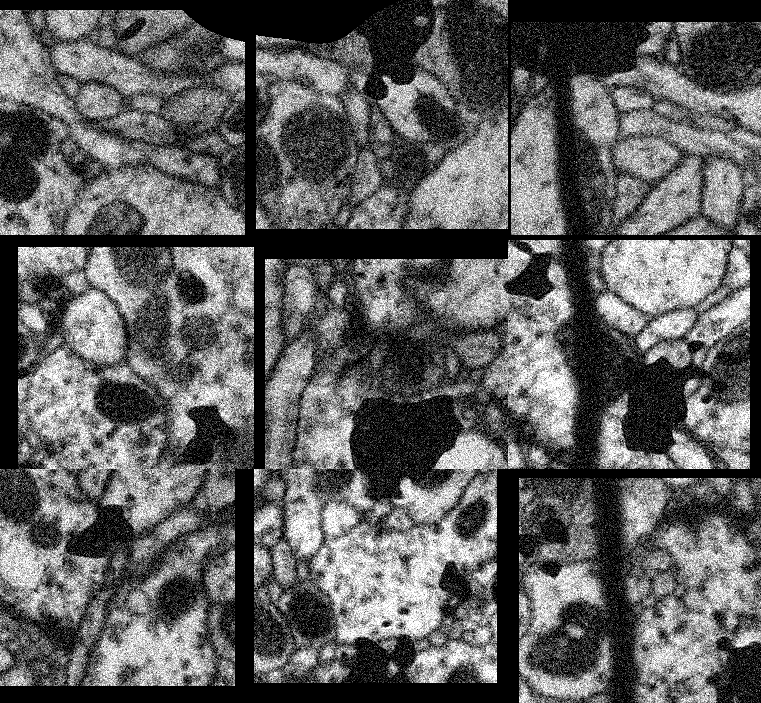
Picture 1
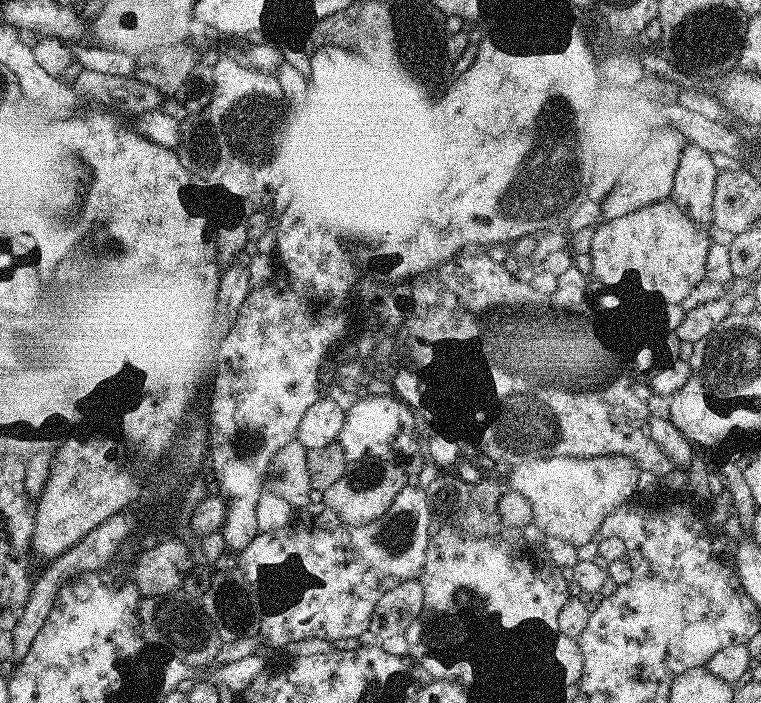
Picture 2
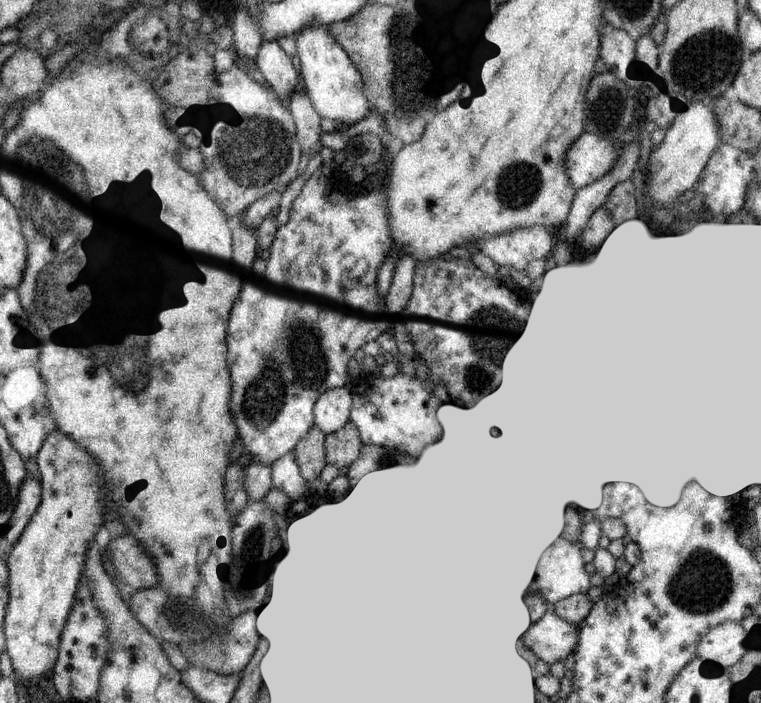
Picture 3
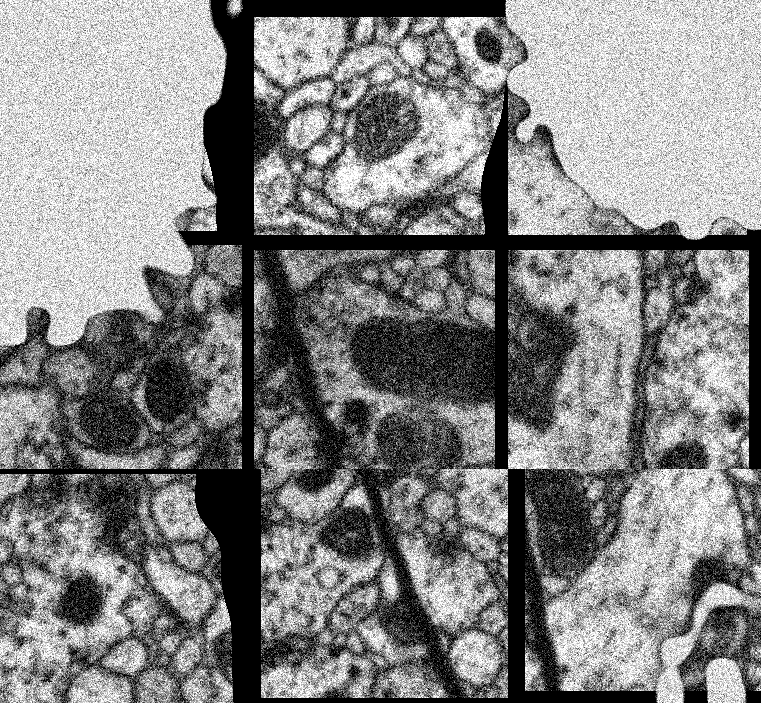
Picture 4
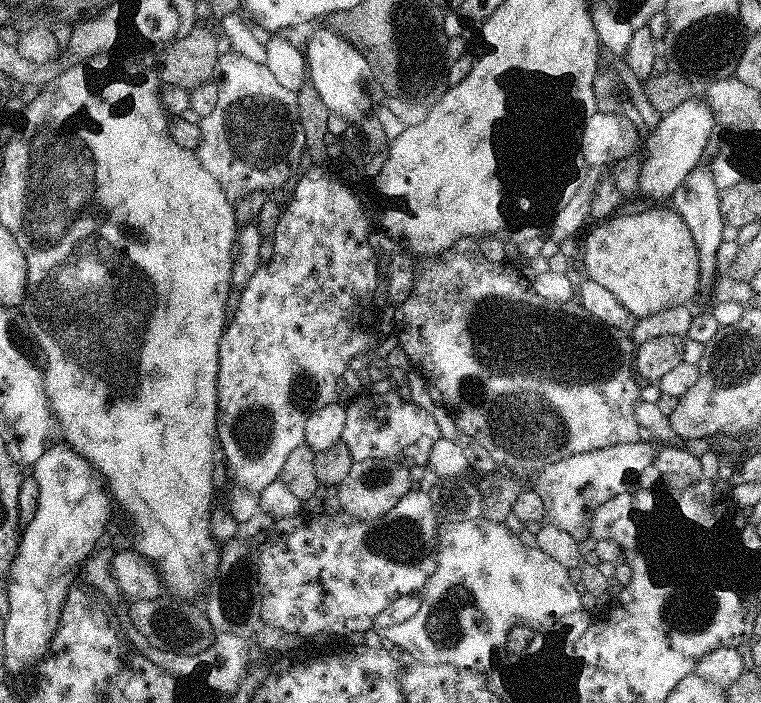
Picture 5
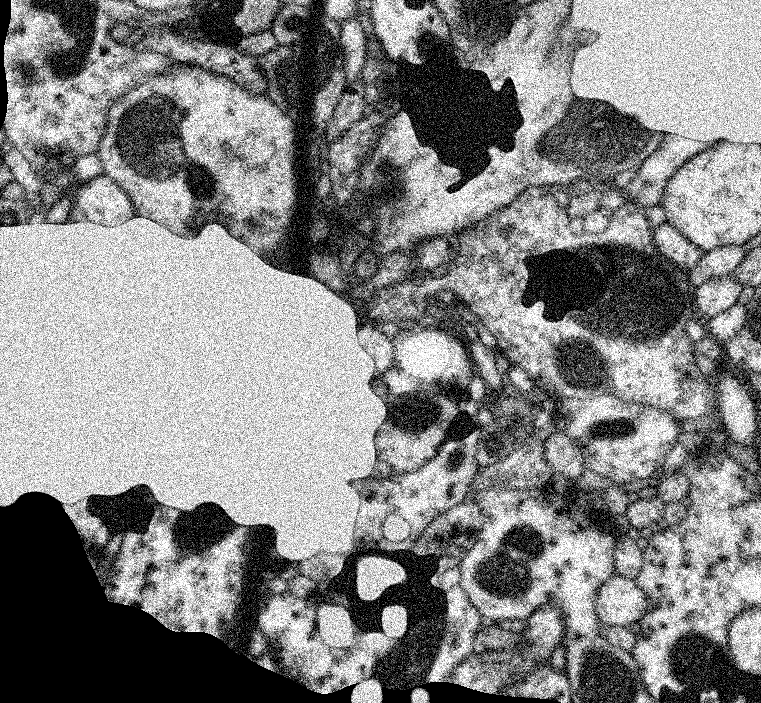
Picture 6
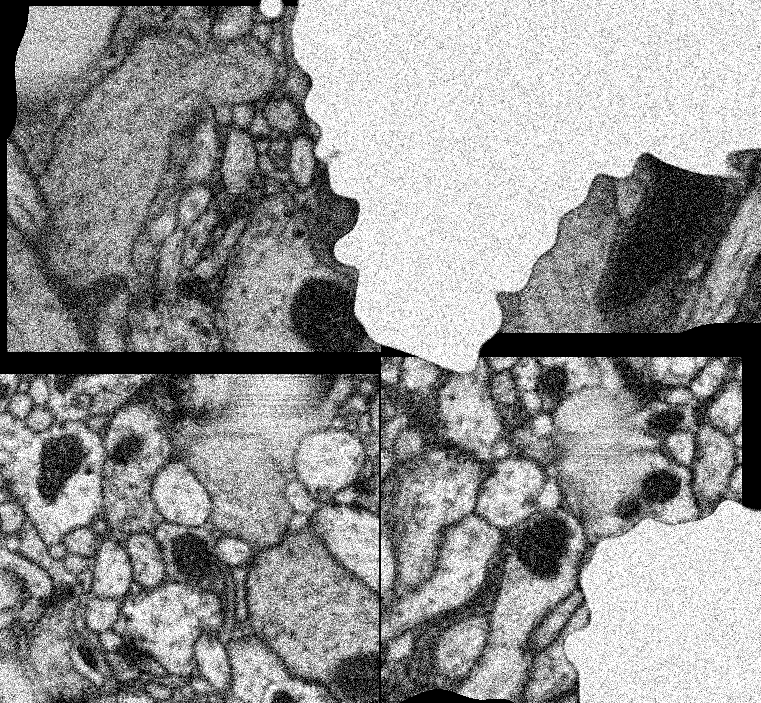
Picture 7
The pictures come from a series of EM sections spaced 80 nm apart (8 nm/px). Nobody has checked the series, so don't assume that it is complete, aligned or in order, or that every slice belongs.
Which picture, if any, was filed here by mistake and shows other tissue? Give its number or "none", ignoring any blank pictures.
7

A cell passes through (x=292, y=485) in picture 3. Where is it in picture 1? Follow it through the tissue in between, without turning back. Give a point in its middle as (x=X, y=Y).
(x=336, y=518)

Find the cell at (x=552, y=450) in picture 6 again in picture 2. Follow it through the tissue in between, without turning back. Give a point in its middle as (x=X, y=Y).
(x=515, y=510)

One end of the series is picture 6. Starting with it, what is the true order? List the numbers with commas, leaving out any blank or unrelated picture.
6, 1, 2, 4, 5, 3

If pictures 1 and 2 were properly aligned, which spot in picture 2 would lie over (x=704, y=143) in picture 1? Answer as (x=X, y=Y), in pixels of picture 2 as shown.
(x=677, y=121)

